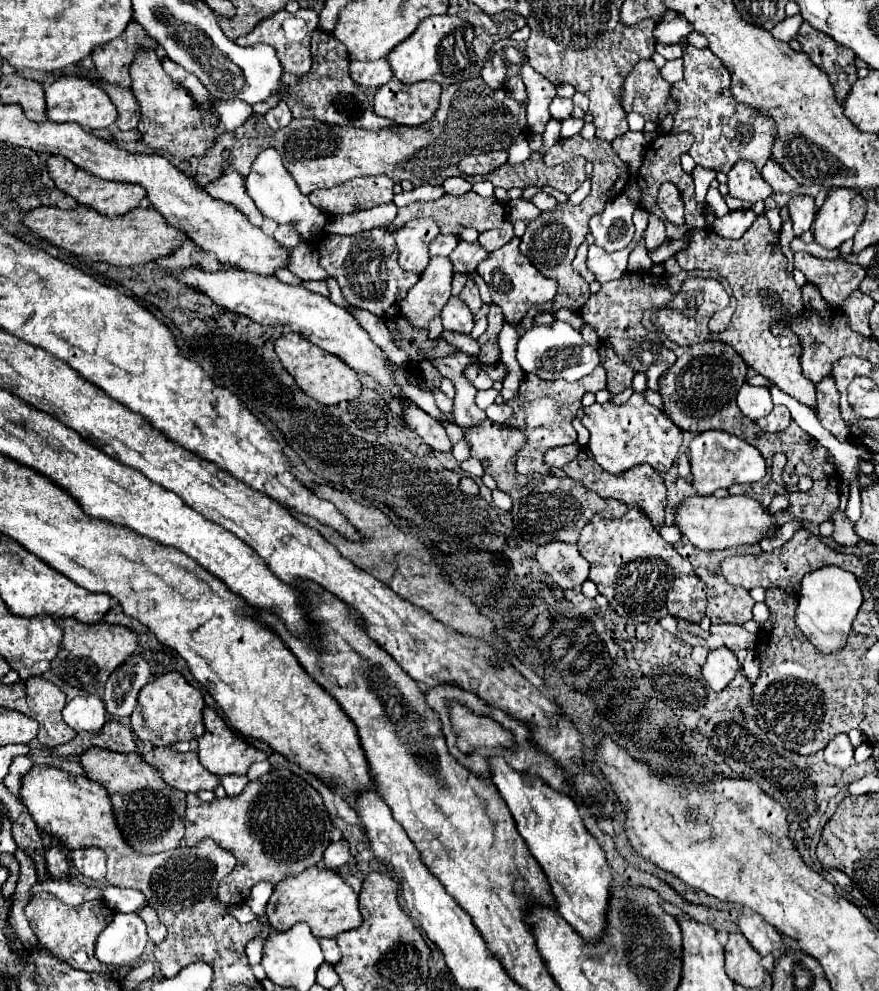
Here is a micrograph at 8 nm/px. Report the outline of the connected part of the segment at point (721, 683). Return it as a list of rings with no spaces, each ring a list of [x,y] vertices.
[[[718,648],[718,650],[710,650],[708,658],[702,666],[702,674],[706,678],[706,682],[710,684],[710,688],[714,688],[716,692],[724,690],[732,678],[736,676],[736,672],[740,670],[738,658],[732,650],[728,648]]]

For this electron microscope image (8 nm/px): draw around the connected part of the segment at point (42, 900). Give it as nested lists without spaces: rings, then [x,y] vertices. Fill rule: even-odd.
[[[50,892],[34,894],[26,906],[26,918],[30,922],[30,928],[38,936],[40,944],[48,952],[58,956],[58,960],[70,964],[76,970],[86,970],[86,972],[110,972],[110,968],[106,968],[106,964],[102,964],[94,956],[94,944],[98,934],[106,928],[106,924],[110,924],[112,916],[114,914],[102,904],[102,900],[90,900],[76,908],[70,908]]]

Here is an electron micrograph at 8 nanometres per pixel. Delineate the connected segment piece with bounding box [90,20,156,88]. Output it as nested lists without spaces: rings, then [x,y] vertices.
[[[130,22],[126,26],[126,30],[122,32],[122,36],[114,38],[112,42],[98,46],[90,56],[92,62],[96,66],[98,76],[114,86],[120,88],[130,88],[130,74],[128,74],[128,66],[134,58],[134,50],[138,46],[150,46],[156,48],[156,42],[146,34],[146,30],[138,24],[138,22]]]

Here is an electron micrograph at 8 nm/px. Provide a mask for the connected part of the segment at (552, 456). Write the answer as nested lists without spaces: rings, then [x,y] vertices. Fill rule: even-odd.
[[[568,444],[568,446],[558,446],[558,448],[550,448],[544,454],[544,464],[546,466],[558,466],[562,468],[562,464],[570,462],[572,456],[577,456],[580,451],[578,444]]]

